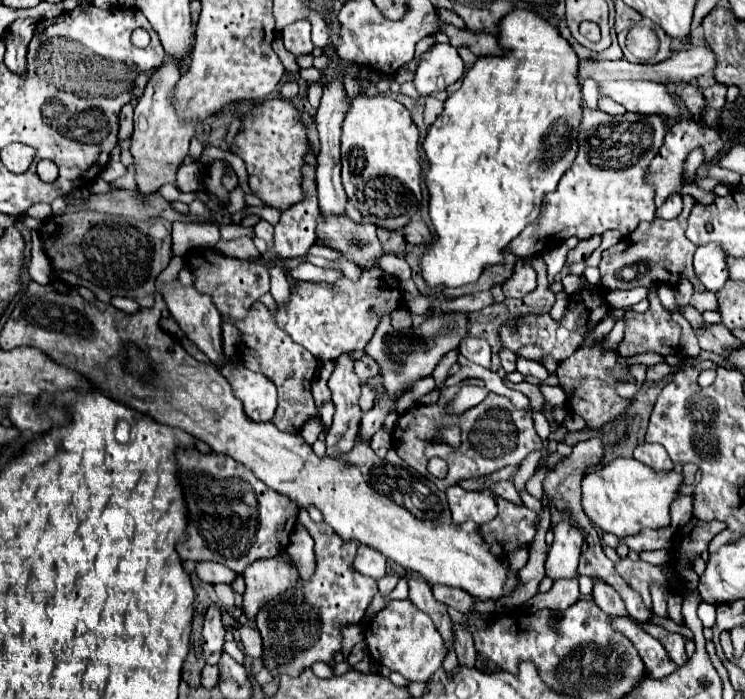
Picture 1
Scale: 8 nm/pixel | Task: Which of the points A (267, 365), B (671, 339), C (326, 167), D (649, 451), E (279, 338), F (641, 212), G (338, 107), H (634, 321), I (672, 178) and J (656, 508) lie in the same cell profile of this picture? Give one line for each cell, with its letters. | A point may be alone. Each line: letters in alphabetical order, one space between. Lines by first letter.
A E
B H
C G
D
F
I
J

